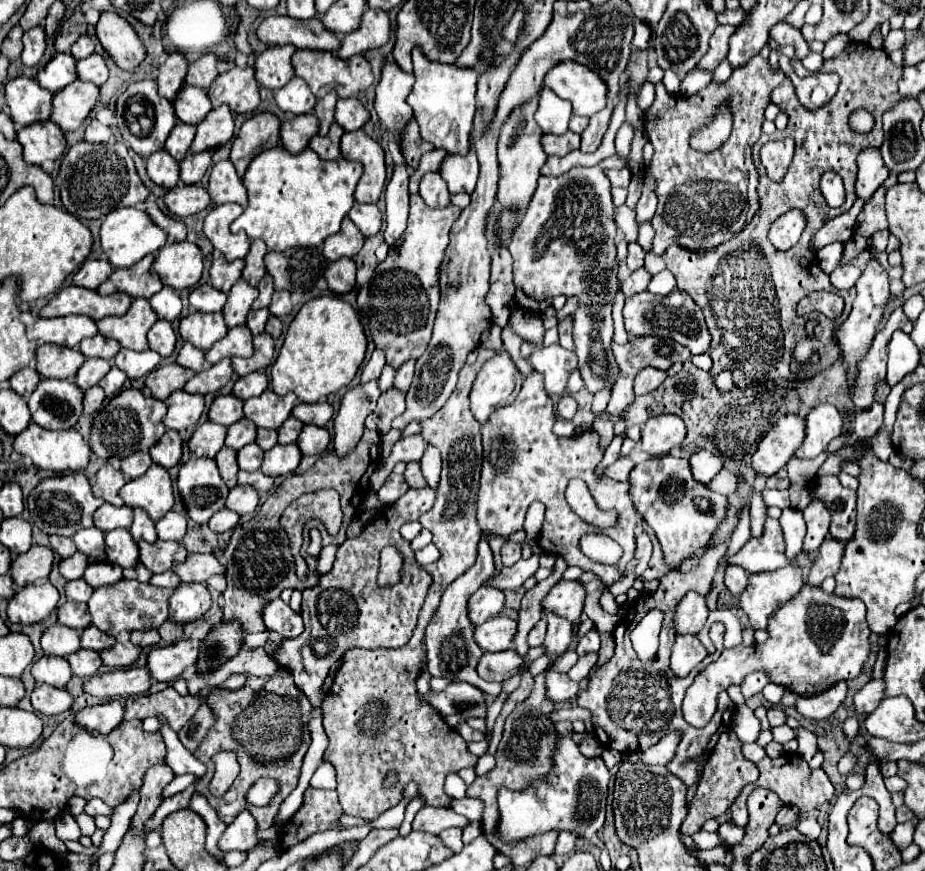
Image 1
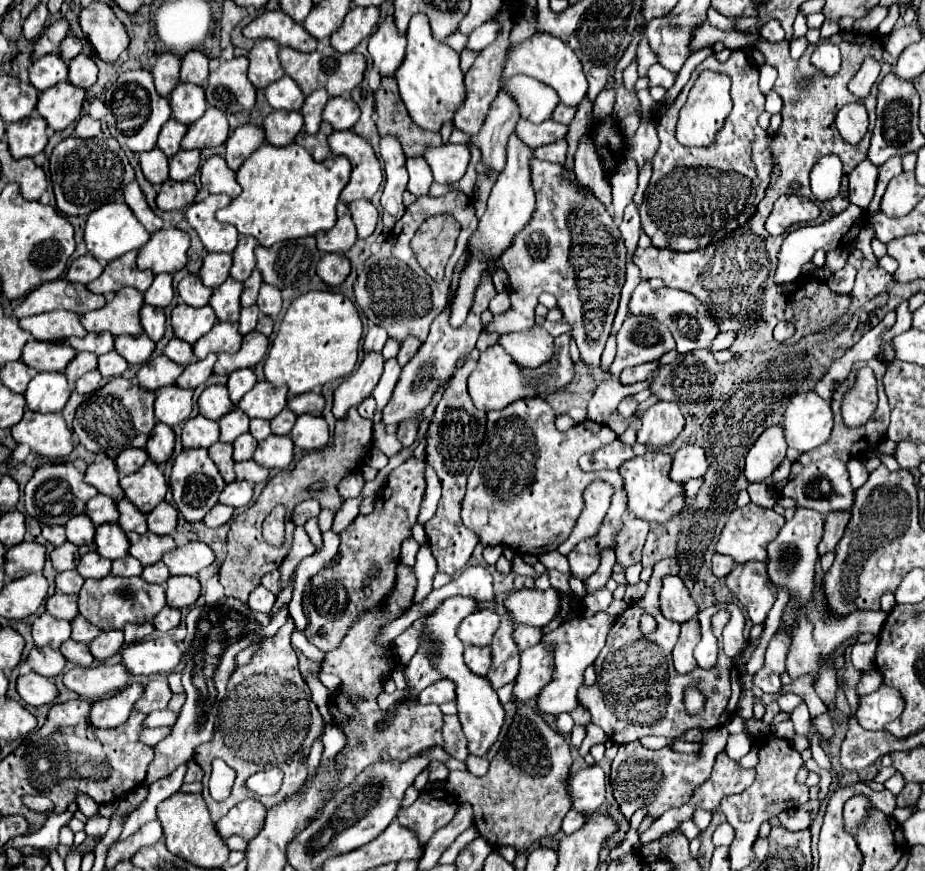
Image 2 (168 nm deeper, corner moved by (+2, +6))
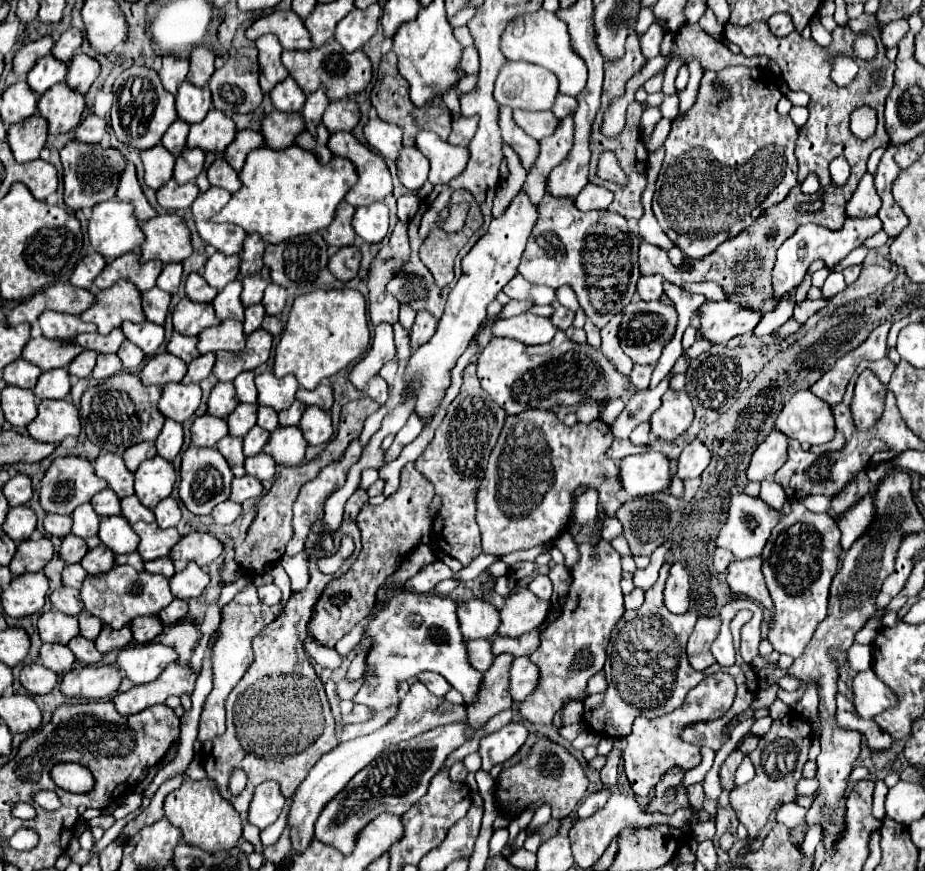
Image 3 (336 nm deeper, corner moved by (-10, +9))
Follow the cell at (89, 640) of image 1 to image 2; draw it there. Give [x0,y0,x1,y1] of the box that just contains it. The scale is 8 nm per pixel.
[71,616,101,644]

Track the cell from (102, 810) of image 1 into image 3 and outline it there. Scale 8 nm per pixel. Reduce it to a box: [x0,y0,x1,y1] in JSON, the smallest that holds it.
[33,791,61,811]

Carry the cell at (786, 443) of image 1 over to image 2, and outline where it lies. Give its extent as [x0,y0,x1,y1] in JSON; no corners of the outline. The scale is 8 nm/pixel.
[745,426,785,482]

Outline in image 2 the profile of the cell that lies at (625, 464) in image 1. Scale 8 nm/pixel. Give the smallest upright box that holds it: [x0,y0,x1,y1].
[579,440,635,470]

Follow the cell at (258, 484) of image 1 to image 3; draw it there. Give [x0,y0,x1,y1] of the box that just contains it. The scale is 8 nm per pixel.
[245,453,277,481]

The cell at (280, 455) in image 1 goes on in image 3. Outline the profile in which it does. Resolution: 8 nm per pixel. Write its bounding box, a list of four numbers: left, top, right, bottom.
[263,427,307,465]

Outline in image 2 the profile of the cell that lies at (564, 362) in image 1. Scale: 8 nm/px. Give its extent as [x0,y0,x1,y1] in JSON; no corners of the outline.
[499,324,553,368]

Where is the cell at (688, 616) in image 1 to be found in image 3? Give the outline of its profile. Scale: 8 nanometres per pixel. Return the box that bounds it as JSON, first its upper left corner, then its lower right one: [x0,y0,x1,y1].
[665,563,691,613]

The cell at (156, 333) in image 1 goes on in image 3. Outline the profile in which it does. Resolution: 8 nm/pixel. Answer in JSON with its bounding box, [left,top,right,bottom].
[143,287,171,325]

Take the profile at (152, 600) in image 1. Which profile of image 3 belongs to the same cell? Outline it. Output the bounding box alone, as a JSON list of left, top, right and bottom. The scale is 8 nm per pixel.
[81,565,173,629]

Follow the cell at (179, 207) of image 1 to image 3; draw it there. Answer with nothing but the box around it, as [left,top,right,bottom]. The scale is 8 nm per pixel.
[157,179,199,209]

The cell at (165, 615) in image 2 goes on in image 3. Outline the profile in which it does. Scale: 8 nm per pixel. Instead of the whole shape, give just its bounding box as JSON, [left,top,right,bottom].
[159,599,189,627]

